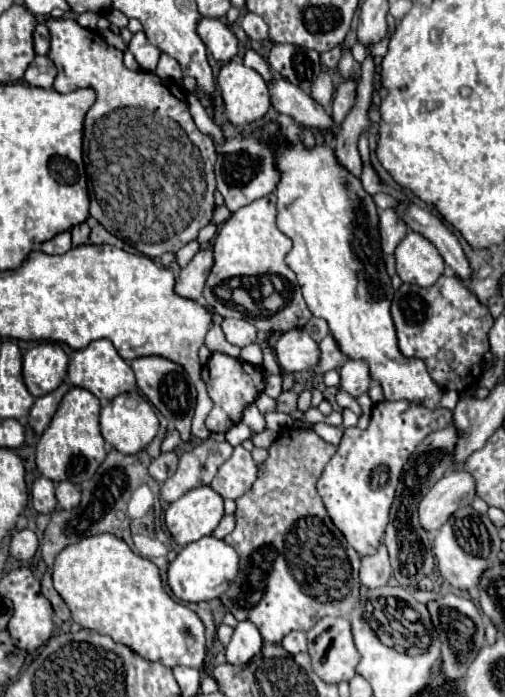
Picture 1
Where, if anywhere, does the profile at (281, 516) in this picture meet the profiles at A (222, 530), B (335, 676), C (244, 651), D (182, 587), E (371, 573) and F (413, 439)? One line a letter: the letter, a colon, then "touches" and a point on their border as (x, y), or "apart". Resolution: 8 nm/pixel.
A: touches (233, 529)
B: touches (328, 615)
C: touches (255, 626)
D: touches (238, 565)
E: touches (358, 573)
F: touches (327, 511)

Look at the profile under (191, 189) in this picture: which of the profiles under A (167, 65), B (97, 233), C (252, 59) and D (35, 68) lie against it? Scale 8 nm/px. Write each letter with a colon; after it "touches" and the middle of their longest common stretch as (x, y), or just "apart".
A: touches (166, 78)
B: touches (113, 234)
C: apart
D: touches (55, 68)

